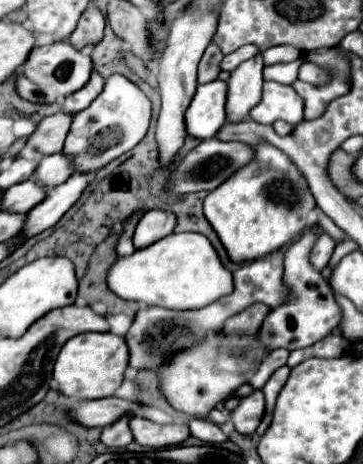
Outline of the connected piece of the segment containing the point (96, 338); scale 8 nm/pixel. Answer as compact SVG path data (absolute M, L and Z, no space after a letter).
M83 333L73 337L63 345L55 369L53 379L59 383L57 389L67 397L83 397L83 399L101 399L111 397L115 389L123 383L127 371L127 343L121 335L113 333Z

